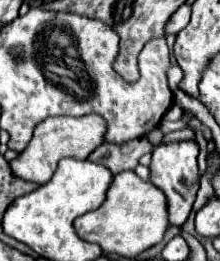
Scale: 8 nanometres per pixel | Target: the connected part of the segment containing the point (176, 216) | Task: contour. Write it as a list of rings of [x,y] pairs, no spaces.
[[[185,140],[185,142],[167,142],[167,144],[159,144],[153,150],[151,156],[151,182],[163,190],[163,194],[167,196],[167,210],[169,210],[169,222],[171,226],[183,226],[185,220],[189,218],[189,212],[193,208],[195,202],[195,194],[199,190],[199,172],[197,172],[197,154],[199,154],[199,146],[193,140]]]

